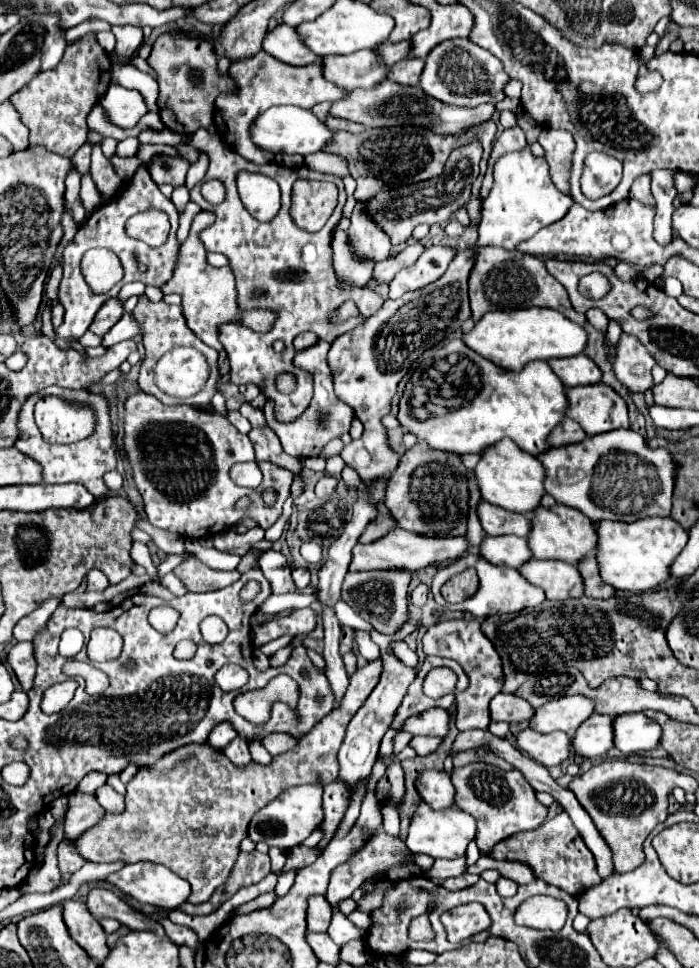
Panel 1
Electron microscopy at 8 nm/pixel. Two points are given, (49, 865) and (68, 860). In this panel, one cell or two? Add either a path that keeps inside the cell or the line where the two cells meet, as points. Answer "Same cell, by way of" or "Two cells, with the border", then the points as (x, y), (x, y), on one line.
Two cells, with the border (64, 876), (61, 873), (61, 870), (58, 866), (57, 849), (59, 848), (61, 841), (65, 838)

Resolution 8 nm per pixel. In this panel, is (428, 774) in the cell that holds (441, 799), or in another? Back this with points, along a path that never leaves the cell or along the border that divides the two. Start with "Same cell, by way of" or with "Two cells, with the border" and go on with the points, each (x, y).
Same cell, by way of (443, 792)

